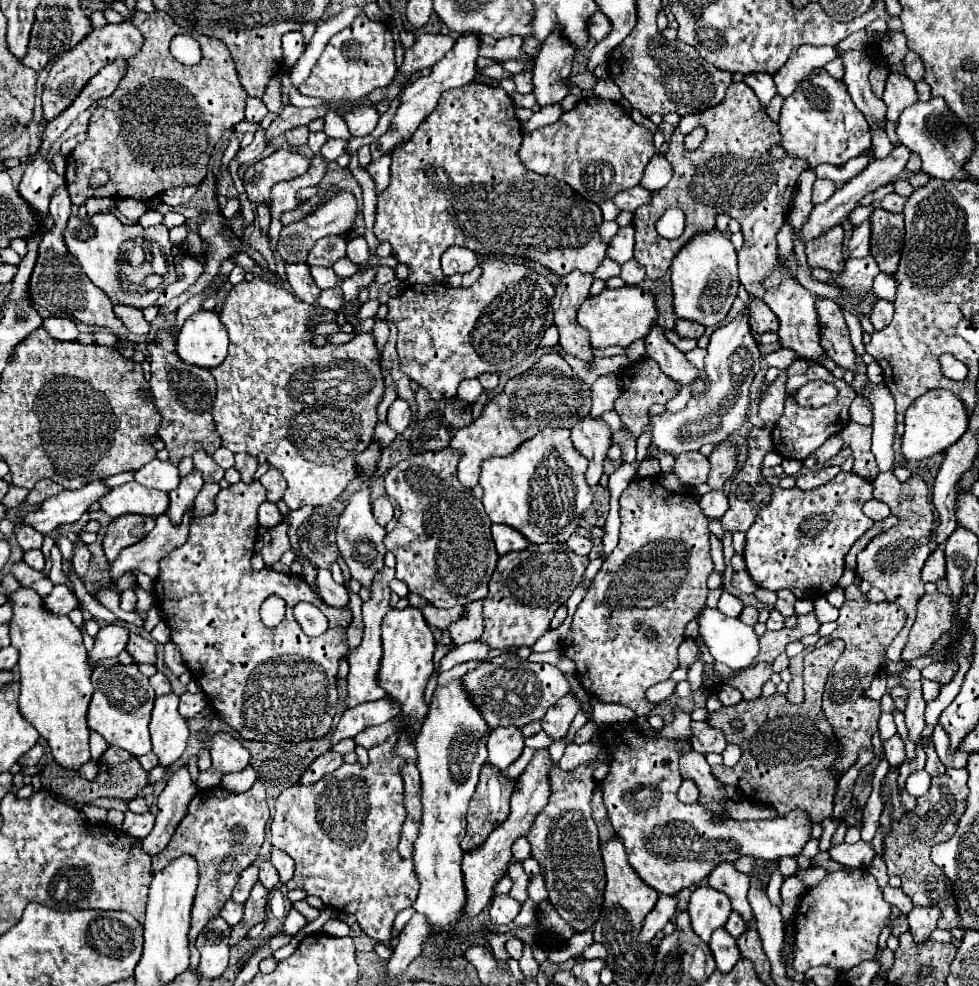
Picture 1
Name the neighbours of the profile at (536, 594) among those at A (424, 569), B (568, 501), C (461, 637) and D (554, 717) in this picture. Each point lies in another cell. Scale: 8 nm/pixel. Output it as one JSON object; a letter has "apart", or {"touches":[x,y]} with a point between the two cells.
{"A":{"touches":[491,577]},"B":{"touches":[547,542]},"C":{"touches":[482,619]},"D":"apart"}

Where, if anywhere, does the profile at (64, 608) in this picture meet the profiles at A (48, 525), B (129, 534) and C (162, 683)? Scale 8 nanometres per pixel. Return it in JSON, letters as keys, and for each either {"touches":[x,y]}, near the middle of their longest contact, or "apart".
{"A":"apart","B":"apart","C":"apart"}

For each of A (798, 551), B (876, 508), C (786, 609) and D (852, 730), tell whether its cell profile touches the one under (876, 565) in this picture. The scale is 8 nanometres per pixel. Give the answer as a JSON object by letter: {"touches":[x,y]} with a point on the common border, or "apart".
{"A":{"touches":[873,488]},"B":{"touches":[884,503]},"C":"apart","D":{"touches":[903,625]}}

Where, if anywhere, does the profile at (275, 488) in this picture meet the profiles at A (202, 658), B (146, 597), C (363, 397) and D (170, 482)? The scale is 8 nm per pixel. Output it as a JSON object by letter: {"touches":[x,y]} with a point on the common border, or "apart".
{"A":{"touches":[264,487]},"B":"apart","C":{"touches":[282,475]},"D":"apart"}

